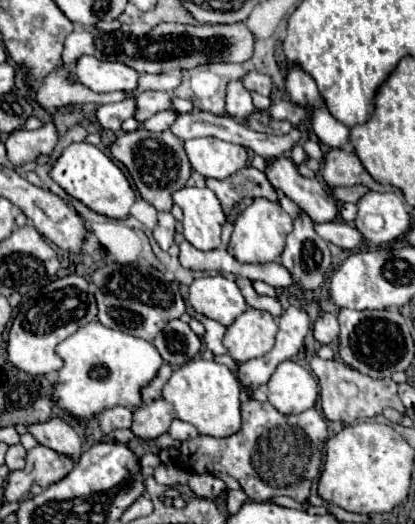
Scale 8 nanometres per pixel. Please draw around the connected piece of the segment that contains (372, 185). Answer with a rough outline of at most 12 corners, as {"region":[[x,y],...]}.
{"region":[[334,148],[324,158],[322,176],[330,188],[364,184],[388,192],[366,172],[352,152]]}

